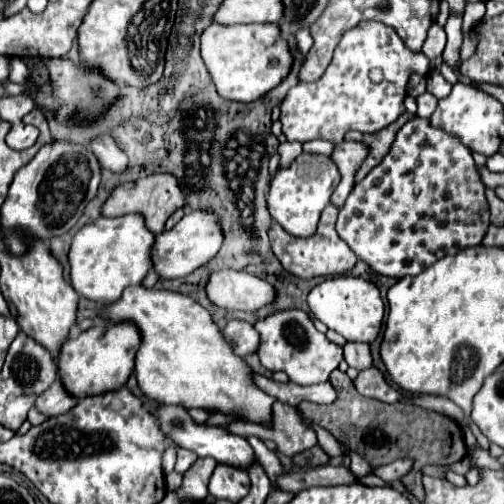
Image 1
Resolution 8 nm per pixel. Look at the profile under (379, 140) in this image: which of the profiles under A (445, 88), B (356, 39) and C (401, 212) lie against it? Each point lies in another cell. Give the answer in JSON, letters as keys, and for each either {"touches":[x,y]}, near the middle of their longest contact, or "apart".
{"A":"apart","B":{"touches":[374,132]},"C":{"touches":[388,150]}}

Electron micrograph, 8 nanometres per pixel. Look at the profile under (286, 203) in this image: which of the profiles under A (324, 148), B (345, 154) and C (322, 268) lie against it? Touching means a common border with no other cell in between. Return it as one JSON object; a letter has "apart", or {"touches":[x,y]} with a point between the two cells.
{"A":{"touches":[316,153]},"B":{"touches":[339,174]},"C":{"touches":[301,236]}}

